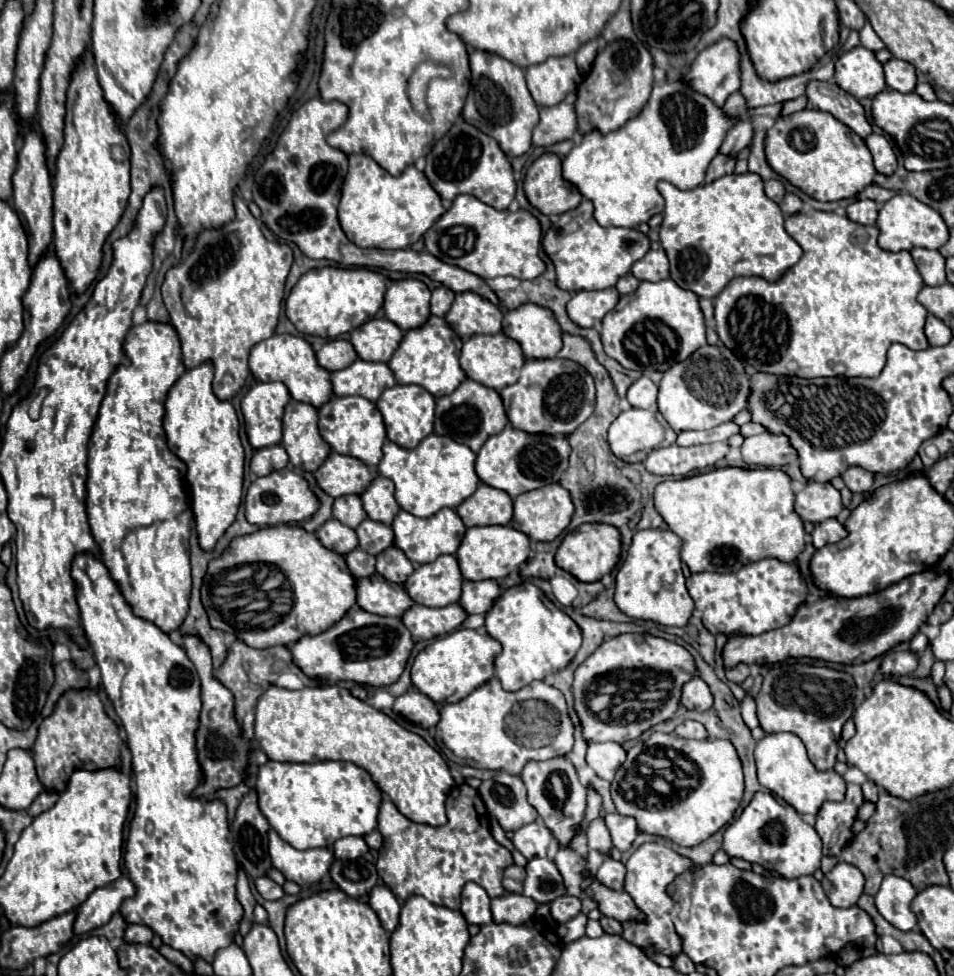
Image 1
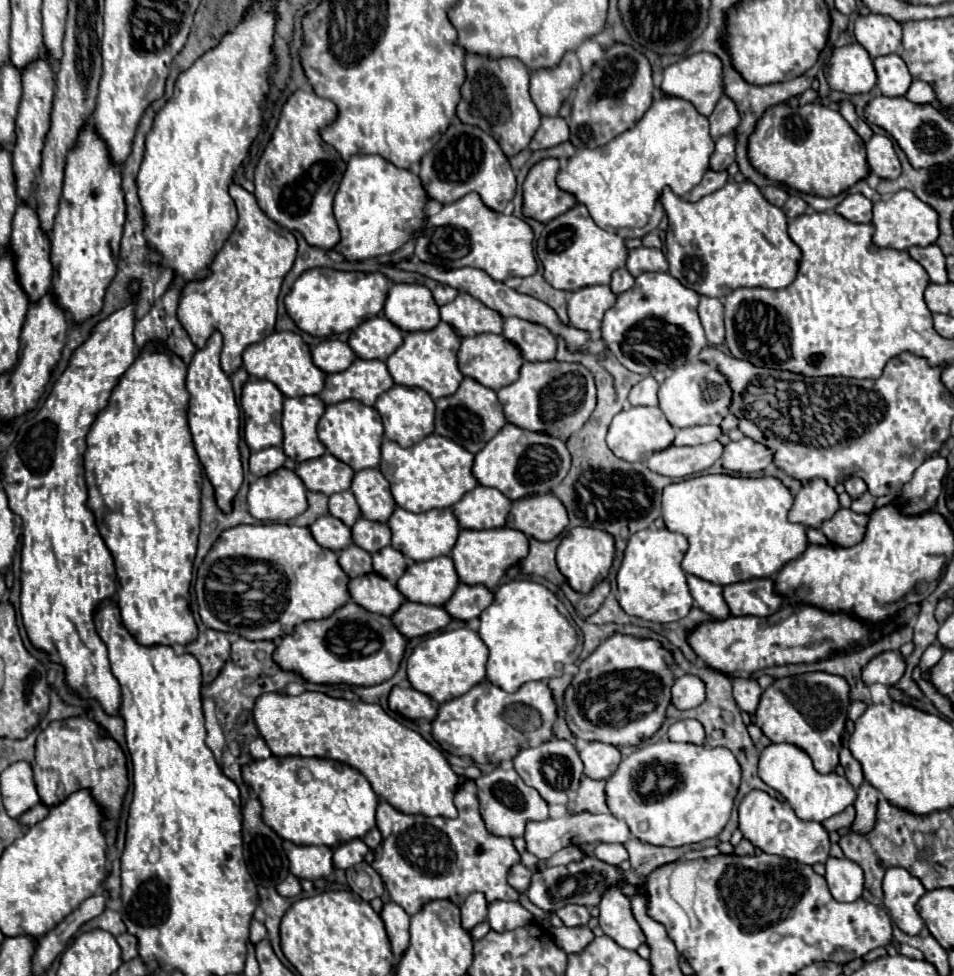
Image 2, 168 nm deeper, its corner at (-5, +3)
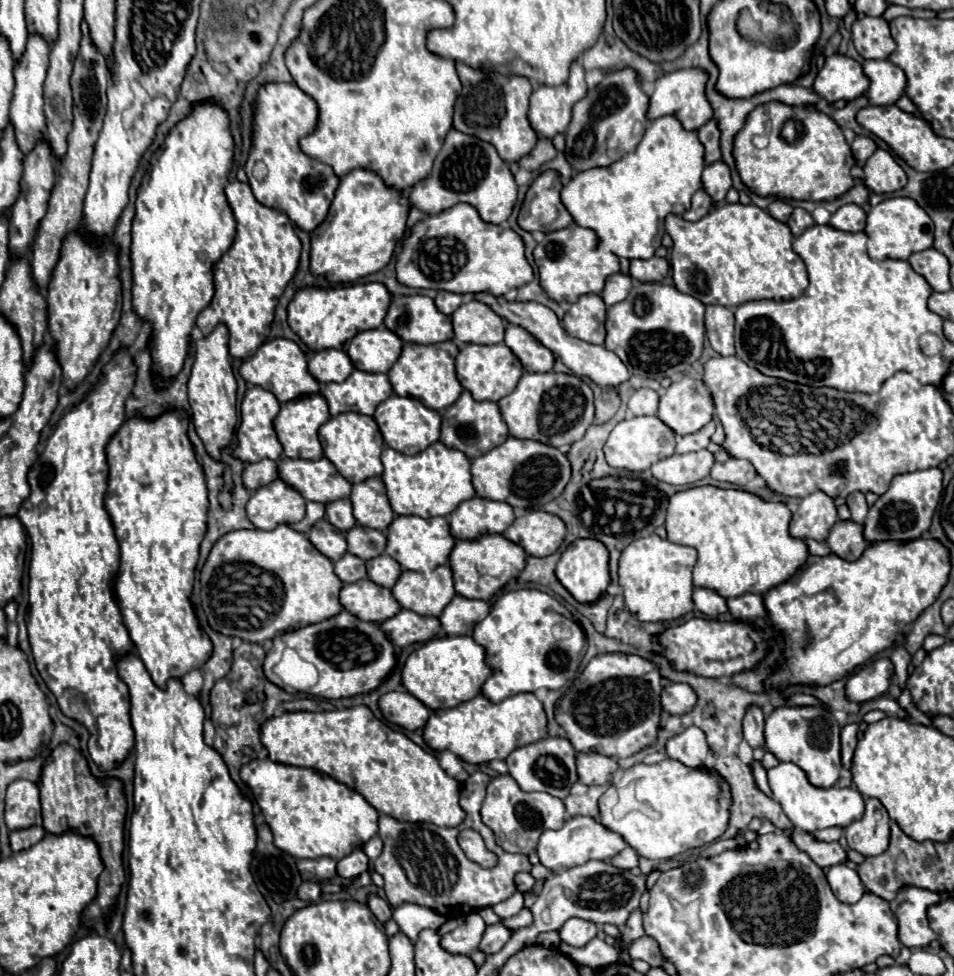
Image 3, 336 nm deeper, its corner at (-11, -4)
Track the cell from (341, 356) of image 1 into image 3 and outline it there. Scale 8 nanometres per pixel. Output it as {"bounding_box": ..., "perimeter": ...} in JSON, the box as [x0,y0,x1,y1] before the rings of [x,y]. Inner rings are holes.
{"bounding_box":[308,349,354,383],"perimeter":[[[324,349],[318,351],[308,361],[308,373],[318,383],[342,383],[354,371],[350,357],[338,349]]]}

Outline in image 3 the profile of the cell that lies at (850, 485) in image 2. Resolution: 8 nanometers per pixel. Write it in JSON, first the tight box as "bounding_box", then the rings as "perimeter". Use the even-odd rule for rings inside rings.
{"bounding_box":[846,491,868,523],"perimeter":[[[856,491],[856,493],[850,493],[850,495],[846,497],[846,505],[848,505],[850,513],[852,513],[852,521],[864,523],[866,513],[868,513],[868,505],[866,505],[864,493],[858,493],[858,491]]]}

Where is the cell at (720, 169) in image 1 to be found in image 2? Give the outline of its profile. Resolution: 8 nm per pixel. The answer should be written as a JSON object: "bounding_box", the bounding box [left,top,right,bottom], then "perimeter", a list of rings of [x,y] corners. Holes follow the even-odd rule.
{"bounding_box":[688,170,728,202],"perimeter":[[[708,170],[708,172],[704,174],[702,182],[700,182],[692,192],[690,192],[688,200],[692,200],[692,202],[700,200],[702,196],[706,196],[706,194],[710,194],[710,192],[714,192],[714,190],[722,188],[722,184],[726,184],[726,180],[728,180],[728,172],[726,172],[726,170],[722,170],[722,172]]]}

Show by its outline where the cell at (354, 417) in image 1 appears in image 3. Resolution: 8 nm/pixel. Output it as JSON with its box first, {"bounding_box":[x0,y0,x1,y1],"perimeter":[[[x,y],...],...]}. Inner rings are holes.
{"bounding_box":[318,411,384,483],"perimeter":[[[354,411],[330,417],[318,431],[324,443],[326,459],[336,467],[336,471],[350,483],[362,483],[370,477],[382,475],[382,461],[380,453],[384,449],[384,439],[378,431],[378,425],[372,417],[360,415]]]}

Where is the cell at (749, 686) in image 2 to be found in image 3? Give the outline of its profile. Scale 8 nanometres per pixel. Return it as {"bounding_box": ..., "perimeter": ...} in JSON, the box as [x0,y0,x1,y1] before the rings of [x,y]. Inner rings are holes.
{"bounding_box":[744,707,764,747],"perimeter":[[[750,707],[744,717],[744,739],[750,747],[764,747],[764,715],[758,707]]]}

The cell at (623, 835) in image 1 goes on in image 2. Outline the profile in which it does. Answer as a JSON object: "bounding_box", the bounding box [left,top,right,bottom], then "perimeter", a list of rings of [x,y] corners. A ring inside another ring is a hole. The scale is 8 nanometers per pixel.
{"bounding_box":[526,814,630,860],"perimeter":[[[572,814],[572,816],[564,816],[564,818],[546,818],[540,822],[530,822],[526,824],[526,850],[532,852],[534,856],[538,856],[540,860],[550,858],[552,854],[556,854],[558,850],[562,850],[564,846],[570,844],[586,844],[586,842],[620,842],[624,844],[630,838],[630,828],[626,828],[626,824],[622,820],[618,820],[614,814]]]}

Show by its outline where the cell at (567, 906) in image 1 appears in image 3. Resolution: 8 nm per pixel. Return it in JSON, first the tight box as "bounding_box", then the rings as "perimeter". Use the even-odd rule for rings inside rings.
{"bounding_box":[560,919,596,947],"perimeter":[[[568,919],[560,929],[560,939],[572,947],[584,947],[596,937],[596,925],[584,919]]]}

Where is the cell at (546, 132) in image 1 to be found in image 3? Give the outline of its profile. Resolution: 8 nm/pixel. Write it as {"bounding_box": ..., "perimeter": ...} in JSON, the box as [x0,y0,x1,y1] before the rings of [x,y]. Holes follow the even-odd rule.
{"bounding_box":[518,139,556,171],"perimeter":[[[538,139],[538,143],[536,143],[536,147],[524,157],[524,159],[520,159],[518,161],[518,165],[522,167],[522,169],[528,169],[528,171],[536,171],[542,163],[546,163],[546,161],[550,161],[550,159],[554,159],[556,157],[556,149],[554,149],[554,145],[552,145],[552,141],[550,139]]]}

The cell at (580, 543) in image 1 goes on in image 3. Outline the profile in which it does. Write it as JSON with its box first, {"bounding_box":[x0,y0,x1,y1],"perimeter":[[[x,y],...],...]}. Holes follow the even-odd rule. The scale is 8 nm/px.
{"bounding_box":[556,539,610,603],"perimeter":[[[576,539],[568,545],[568,549],[562,553],[558,565],[556,565],[556,577],[566,587],[566,591],[578,601],[578,603],[592,603],[600,595],[606,593],[606,587],[610,583],[608,573],[608,549],[604,543],[596,539]]]}

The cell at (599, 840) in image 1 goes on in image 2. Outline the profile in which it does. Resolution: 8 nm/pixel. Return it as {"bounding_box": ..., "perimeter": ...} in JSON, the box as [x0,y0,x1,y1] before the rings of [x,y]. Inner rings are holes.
{"bounding_box":[594,844,628,866],"perimeter":[[[596,844],[594,848],[594,856],[606,864],[618,866],[620,862],[624,862],[628,858],[628,852],[622,844]]]}

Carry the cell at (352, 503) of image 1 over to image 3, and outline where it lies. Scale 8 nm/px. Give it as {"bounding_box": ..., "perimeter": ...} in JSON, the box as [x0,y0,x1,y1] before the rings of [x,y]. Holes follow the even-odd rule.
{"bounding_box":[326,499,356,531],"perimeter":[[[338,499],[332,503],[326,503],[326,521],[334,525],[338,531],[352,529],[356,525],[356,519],[352,515],[350,499]]]}

